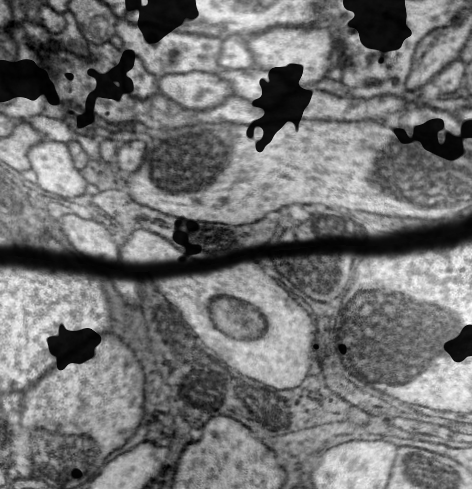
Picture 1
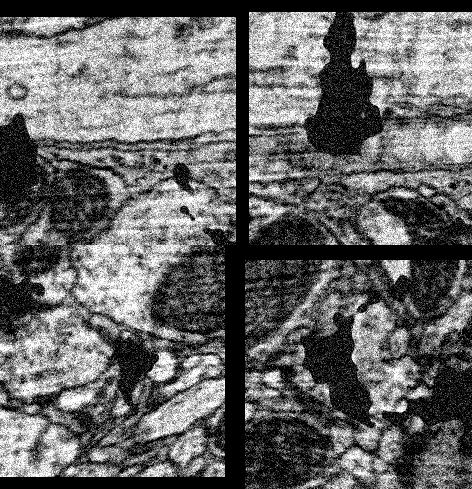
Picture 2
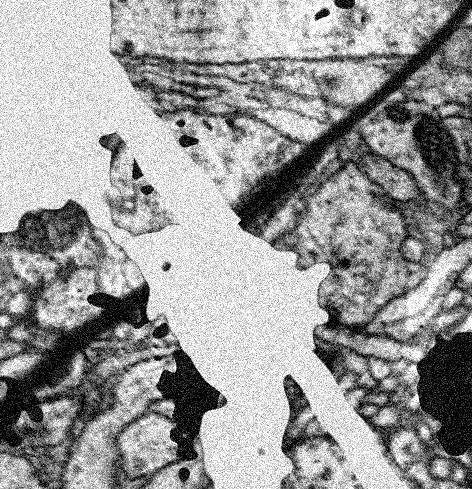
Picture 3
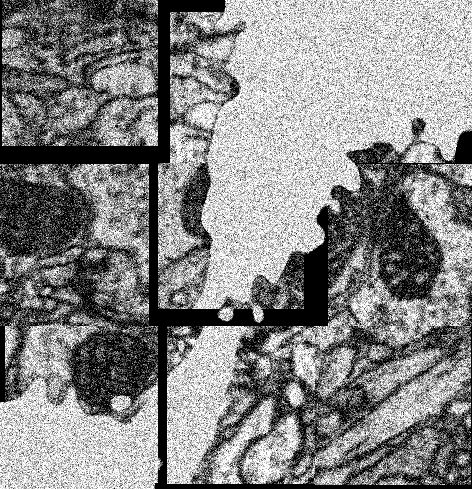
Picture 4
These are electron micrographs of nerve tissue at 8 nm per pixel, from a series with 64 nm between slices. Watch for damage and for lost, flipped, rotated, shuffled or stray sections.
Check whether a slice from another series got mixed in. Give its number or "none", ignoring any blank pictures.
1

